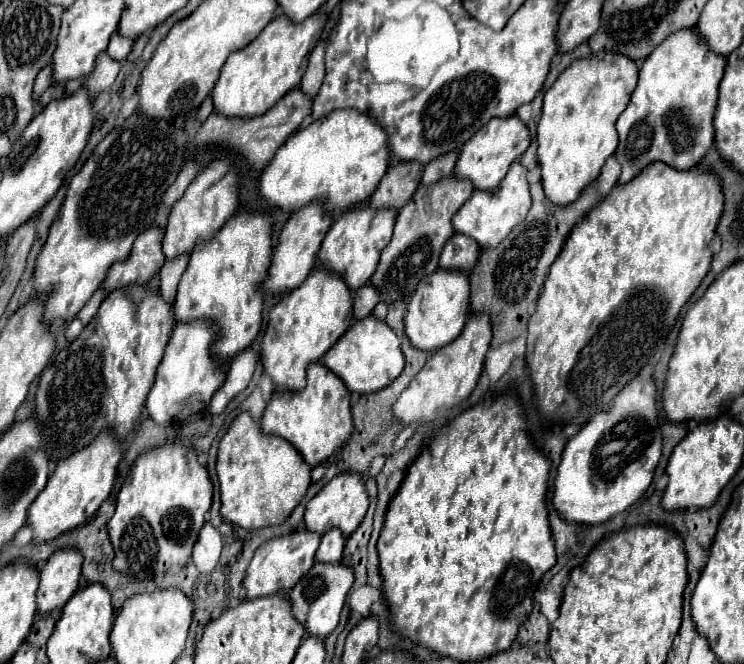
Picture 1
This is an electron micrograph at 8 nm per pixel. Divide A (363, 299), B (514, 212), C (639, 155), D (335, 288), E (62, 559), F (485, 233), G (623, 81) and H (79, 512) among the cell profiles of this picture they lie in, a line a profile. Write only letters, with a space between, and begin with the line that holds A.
A
B F
C
D
E
G
H

